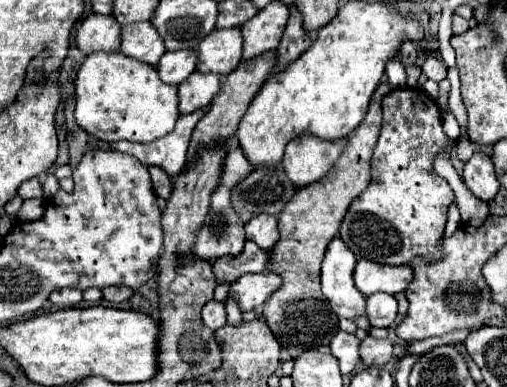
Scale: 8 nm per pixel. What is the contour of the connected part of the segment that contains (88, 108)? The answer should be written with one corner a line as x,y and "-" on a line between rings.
92,53
82,63
76,81
76,123
90,135
114,143
114,141
134,141
152,143
174,129
178,119
178,93
176,87
162,83
158,71
152,65
140,63
116,53

